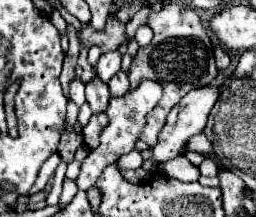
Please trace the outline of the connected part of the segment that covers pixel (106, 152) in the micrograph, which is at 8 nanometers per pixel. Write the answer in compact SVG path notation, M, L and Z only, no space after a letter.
M141 79L139 87L133 89L133 91L127 91L123 97L111 97L109 105L107 105L107 117L109 117L109 123L107 127L101 131L101 143L97 149L91 149L89 155L85 157L85 161L81 163L81 173L77 177L77 185L79 189L87 191L89 187L95 185L95 179L101 175L103 167L107 167L107 163L113 163L117 161L121 155L129 153L135 149L135 143L139 141L139 135L145 127L145 119L147 115L151 113L151 107L155 107L159 103L163 95L163 87L151 79Z

